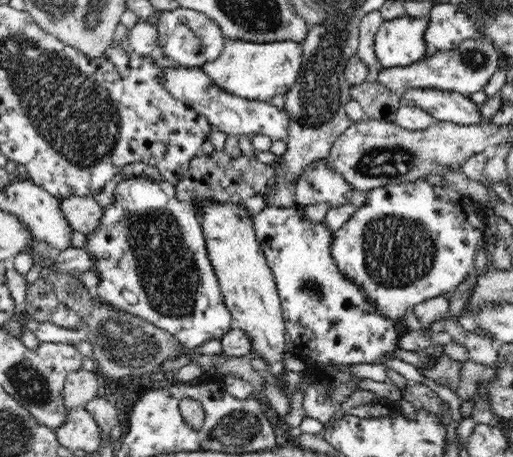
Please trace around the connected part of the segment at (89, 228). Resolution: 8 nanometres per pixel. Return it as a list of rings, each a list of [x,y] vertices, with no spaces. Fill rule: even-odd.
[[[73,195],[59,199],[62,215],[73,231],[86,235],[99,230],[104,207],[95,202],[92,196]]]

